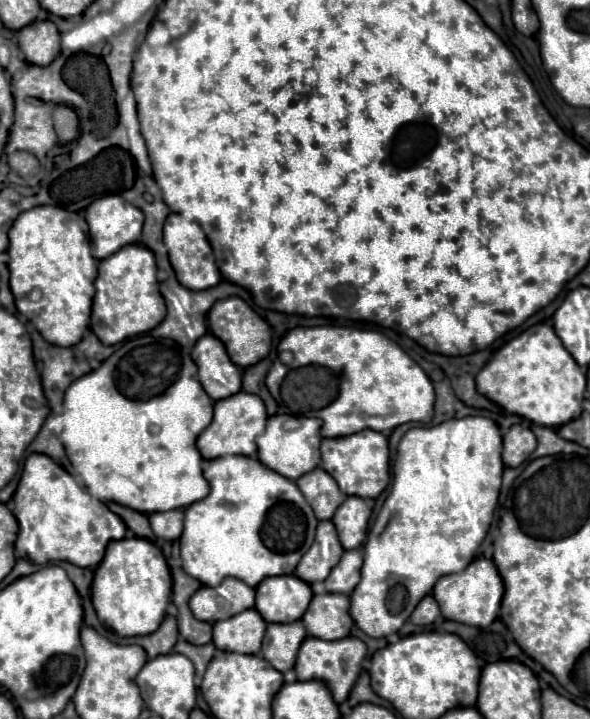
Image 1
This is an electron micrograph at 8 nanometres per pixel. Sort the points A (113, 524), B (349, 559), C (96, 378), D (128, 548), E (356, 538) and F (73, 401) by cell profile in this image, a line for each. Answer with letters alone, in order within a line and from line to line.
A
B
C F
D
E

